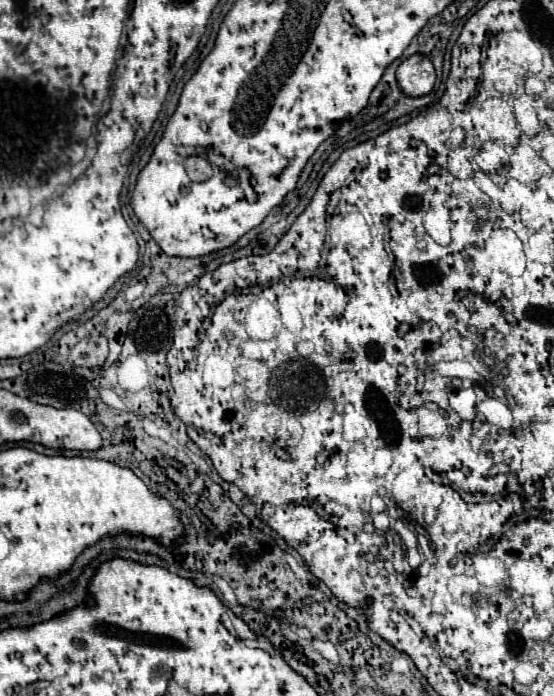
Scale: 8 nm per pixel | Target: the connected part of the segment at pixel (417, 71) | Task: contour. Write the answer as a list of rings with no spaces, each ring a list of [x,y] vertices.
[[[416,53],[398,65],[396,81],[398,81],[398,87],[402,89],[404,95],[422,97],[432,91],[434,81],[436,81],[436,73],[434,73],[430,59]]]

